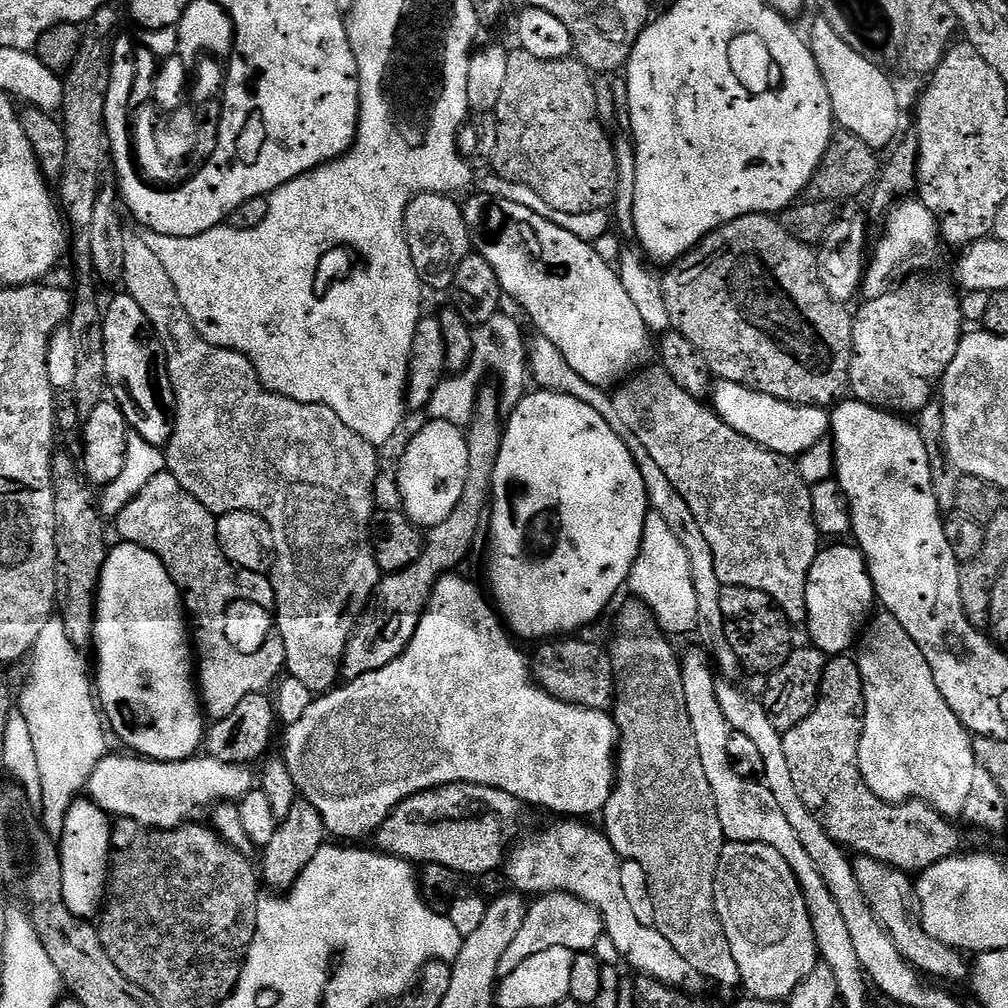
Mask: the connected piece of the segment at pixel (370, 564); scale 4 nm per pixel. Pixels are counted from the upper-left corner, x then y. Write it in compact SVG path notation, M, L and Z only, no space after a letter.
M129 235L126 239L126 266L122 277L123 284L123 291L126 295L134 298L134 302L138 302L138 306L142 306L142 314L146 314L146 318L150 318L150 326L154 326L156 337L162 342L164 353L168 359L168 373L176 395L176 423L172 425L172 436L166 445L167 471L174 478L178 478L180 485L190 494L194 494L194 498L198 498L198 502L202 502L202 506L206 506L206 510L210 510L214 514L253 512L261 516L270 526L276 547L276 558L272 562L270 573L272 589L276 595L274 626L282 634L286 672L287 675L298 678L298 682L310 686L313 694L323 694L341 679L340 663L344 660L346 646L350 642L357 624L360 623L361 614L368 607L368 600L372 597L372 592L382 579L382 573L372 549L372 517L377 511L372 495L374 494L376 475L382 470L377 457L377 445L366 442L366 438L354 434L354 430L350 430L350 426L346 426L346 422L342 422L342 418L338 418L338 414L334 414L334 410L330 410L326 406L303 404L277 392L270 392L258 378L252 363L241 352L235 352L229 348L219 348L206 342L202 338L202 334L198 334L194 322L186 314L182 302L174 290L174 282L170 282L170 274L166 274L166 266L162 266L162 261L150 251L150 246L146 246L143 235Z

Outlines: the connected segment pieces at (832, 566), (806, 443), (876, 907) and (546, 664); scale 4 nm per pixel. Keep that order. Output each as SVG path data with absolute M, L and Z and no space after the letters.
M835 544L838 545L823 547L816 556L806 586L806 629L811 638L809 641L827 656L845 655L850 650L848 648L855 645L871 617L872 606L876 604L875 588L864 553L852 544Z
M719 380L713 385L713 398L713 411L721 420L743 436L776 452L786 454L791 451L799 456L815 442L825 439L831 429L831 415L827 409L782 402L761 392L750 391L744 384Z
M856 856L852 860L854 878L858 878L858 886L862 886L862 894L866 894L866 902L870 910L874 910L874 918L888 931L894 946L898 946L898 954L906 958L916 967L917 972L925 977L937 976L940 980L964 980L970 976L970 964L955 948L938 942L938 938L930 938L926 930L920 927L920 910L916 902L916 886L909 873L892 868L889 864L878 862L869 856Z
M556 638L541 643L537 647L540 649L530 656L532 679L542 690L567 704L597 710L611 709L616 694L612 657L594 641L576 639L580 638Z

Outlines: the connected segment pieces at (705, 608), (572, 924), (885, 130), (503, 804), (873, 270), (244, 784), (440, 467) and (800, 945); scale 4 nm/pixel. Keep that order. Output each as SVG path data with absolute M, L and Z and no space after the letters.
M537 335L529 343L528 370L535 384L539 389L548 392L564 393L567 396L578 398L579 401L585 402L588 406L598 411L608 425L624 439L627 448L631 450L635 464L642 474L643 484L646 486L648 504L651 511L665 519L666 526L673 531L678 542L682 543L682 548L690 558L690 574L694 578L694 594L698 594L698 618L694 629L695 635L700 635L699 643L710 653L719 675L724 678L736 678L739 672L742 672L742 665L738 654L734 654L734 646L730 646L730 638L726 638L726 626L722 618L722 594L720 593L722 585L718 582L718 574L714 570L714 550L710 550L710 542L707 541L695 521L694 514L690 511L690 506L676 489L670 478L666 477L658 467L658 462L650 457L650 452L646 446L634 437L632 431L622 422L615 411L611 395L603 388L596 387L582 378L580 374L571 369L566 358L562 357L562 352L549 339Z
M550 892L533 899L528 904L528 913L522 922L522 930L514 934L514 942L506 946L506 954L502 954L500 976L514 974L526 958L534 958L534 954L542 954L542 950L550 950L550 946L569 948L574 954L578 952L592 952L598 938L605 935L604 923L598 914L586 902L582 902L569 892Z
M821 18L815 20L812 24L810 47L830 94L833 121L843 131L862 138L862 142L866 142L870 147L877 150L887 149L902 132L900 100L896 97L895 86L888 81L887 74L874 61L867 60L864 52L846 46L846 42L838 38L837 32L828 22Z
M444 784L441 788L431 788L429 792L419 792L403 800L374 833L375 847L416 866L437 864L450 866L450 870L459 872L464 878L484 876L505 863L510 845L517 839L516 823L520 820L520 811L520 800L506 794L506 790L481 784Z
M905 198L893 204L892 210L887 213L885 220L888 221L884 224L884 233L881 234L876 249L874 249L875 244L871 249L870 259L867 261L867 268L864 271L862 285L864 300L878 298L882 294L892 291L901 278L919 273L916 272L919 268L930 267L936 260L936 251L942 248L936 216L919 198Z
M108 754L103 760L100 760L95 770L90 774L88 785L86 787L87 795L102 811L108 813L112 818L123 818L126 820L133 820L139 824L144 824L148 828L179 828L181 824L191 821L192 816L199 808L204 808L215 805L217 802L236 802L245 796L247 792L253 791L254 784L252 784L252 768L242 764L227 764L221 760L215 760L213 756L204 754L199 758L189 758L186 760L173 760L171 762L165 762L163 760L150 760L147 758L141 758L135 754L124 754L128 756L113 756Z
M429 419L398 463L403 512L421 529L438 526L438 522L445 520L454 511L454 506L458 506L462 486L466 486L467 469L468 437L462 428L450 422Z
M725 843L718 858L714 902L718 918L726 930L726 942L730 942L730 954L734 954L734 962L738 962L740 984L748 991L745 993L758 1000L787 1001L798 982L806 979L816 968L820 951L814 938L806 898L786 858L770 846Z

